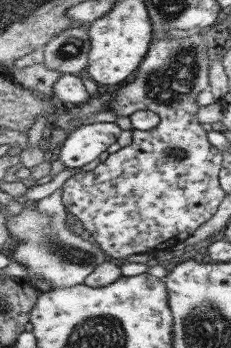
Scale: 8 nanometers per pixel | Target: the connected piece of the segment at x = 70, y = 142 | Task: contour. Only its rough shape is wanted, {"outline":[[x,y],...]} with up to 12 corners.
{"outline":[[118,124],[80,126],[65,141],[65,168],[94,162],[118,143]]}

